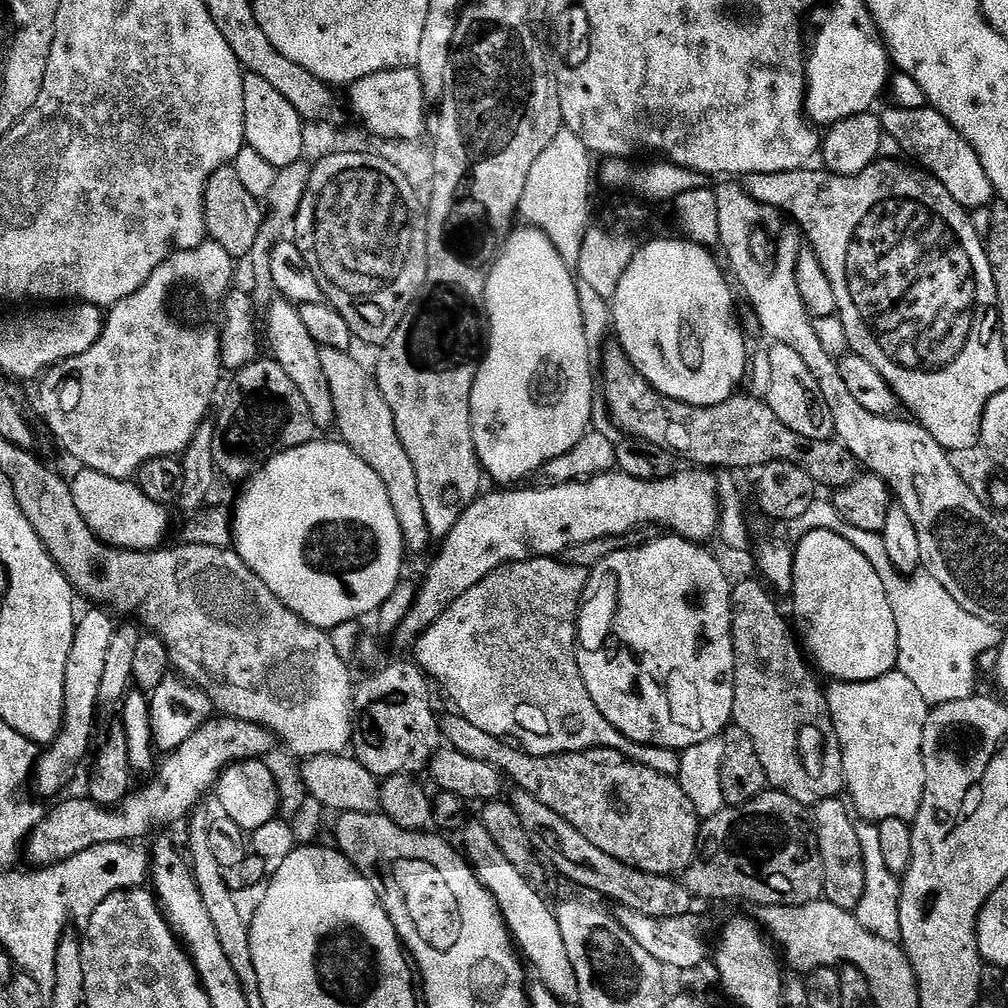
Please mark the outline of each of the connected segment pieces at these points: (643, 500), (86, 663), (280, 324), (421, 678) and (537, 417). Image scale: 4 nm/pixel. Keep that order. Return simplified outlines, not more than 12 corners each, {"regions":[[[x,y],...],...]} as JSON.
{"regions":[[[619,470],[476,497],[398,631],[506,564],[657,524],[720,531],[715,475]],[[89,607],[66,662],[64,725],[34,788],[59,797],[89,759],[118,620]],[[299,307],[266,309],[271,359],[298,386],[317,429],[336,423],[320,345]],[[415,663],[359,689],[354,758],[377,778],[419,774],[442,744]],[[507,237],[470,394],[487,479],[515,485],[590,431],[577,277]]]}

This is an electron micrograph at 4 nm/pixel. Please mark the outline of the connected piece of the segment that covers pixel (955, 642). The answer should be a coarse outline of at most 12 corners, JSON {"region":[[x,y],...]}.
{"region":[[831,499],[791,521],[874,566],[898,626],[896,668],[928,705],[968,700],[1001,629],[921,570],[901,576],[879,532]]}

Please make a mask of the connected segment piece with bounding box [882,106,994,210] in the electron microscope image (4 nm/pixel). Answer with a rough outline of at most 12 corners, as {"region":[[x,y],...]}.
{"region":[[931,106],[882,112],[903,155],[954,202],[987,209],[994,189],[978,154]]}

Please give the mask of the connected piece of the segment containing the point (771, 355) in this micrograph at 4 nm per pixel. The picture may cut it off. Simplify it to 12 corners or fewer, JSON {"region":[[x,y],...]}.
{"region":[[790,346],[768,352],[770,410],[807,440],[836,436],[810,366]]}

